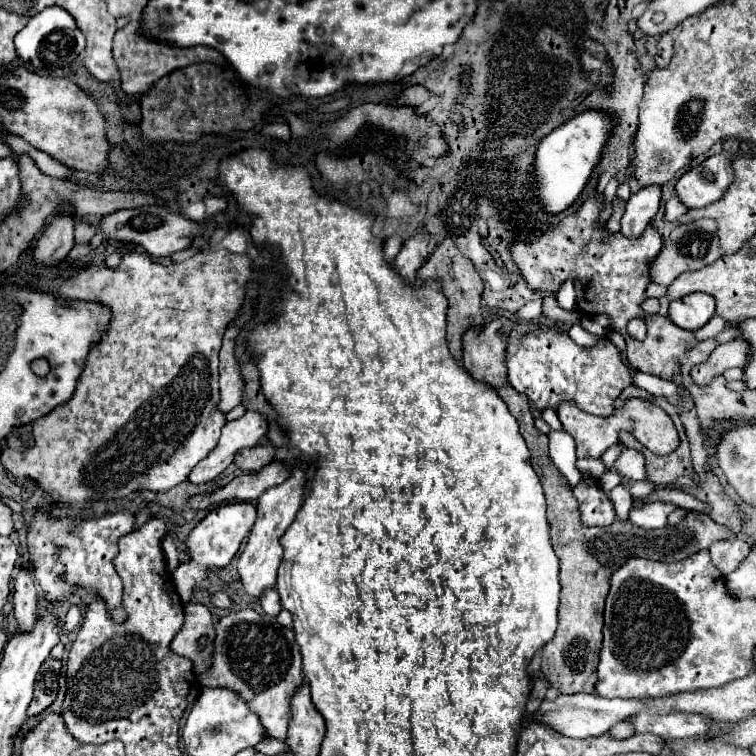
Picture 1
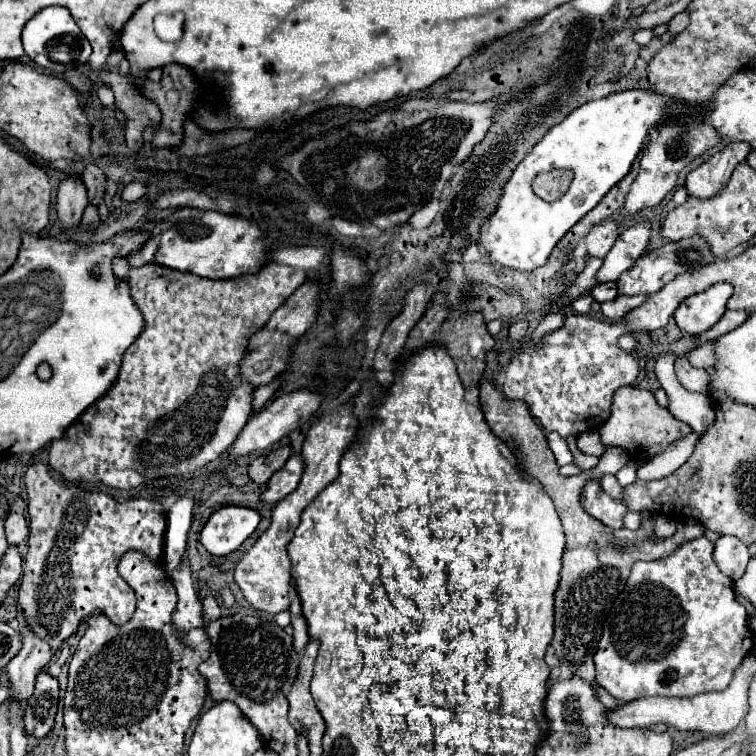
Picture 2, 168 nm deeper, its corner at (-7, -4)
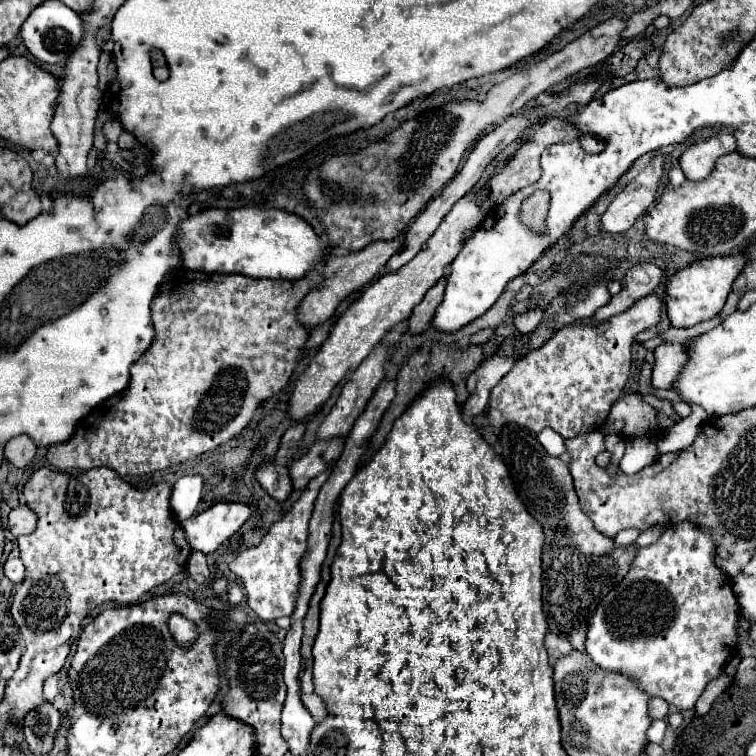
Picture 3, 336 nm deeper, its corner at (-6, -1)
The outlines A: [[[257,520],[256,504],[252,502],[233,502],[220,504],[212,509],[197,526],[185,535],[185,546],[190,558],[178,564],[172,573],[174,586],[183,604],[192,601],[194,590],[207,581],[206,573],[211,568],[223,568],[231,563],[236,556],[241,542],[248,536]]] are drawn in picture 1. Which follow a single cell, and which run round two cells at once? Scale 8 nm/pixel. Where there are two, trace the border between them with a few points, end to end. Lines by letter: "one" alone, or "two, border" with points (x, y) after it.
A: one

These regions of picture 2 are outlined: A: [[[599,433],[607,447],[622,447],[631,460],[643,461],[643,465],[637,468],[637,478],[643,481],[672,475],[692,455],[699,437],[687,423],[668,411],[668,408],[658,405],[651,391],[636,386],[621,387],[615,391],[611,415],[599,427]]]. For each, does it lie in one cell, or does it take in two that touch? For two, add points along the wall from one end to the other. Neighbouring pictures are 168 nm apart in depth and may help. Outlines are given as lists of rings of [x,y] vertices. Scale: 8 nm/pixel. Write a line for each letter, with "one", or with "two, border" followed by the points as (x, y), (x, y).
A: two, border (692, 432), (672, 442), (660, 454), (648, 457), (643, 461)

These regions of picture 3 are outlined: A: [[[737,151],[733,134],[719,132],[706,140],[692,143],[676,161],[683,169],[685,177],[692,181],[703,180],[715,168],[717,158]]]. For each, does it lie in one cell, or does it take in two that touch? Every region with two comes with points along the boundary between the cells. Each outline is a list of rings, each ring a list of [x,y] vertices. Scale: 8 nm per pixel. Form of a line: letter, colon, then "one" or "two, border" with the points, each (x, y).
A: one

